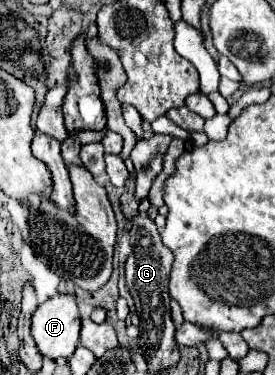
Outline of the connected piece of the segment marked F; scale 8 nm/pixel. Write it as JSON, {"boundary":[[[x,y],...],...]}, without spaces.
{"boundary":[[[56,295],[44,301],[32,315],[32,337],[42,357],[70,359],[78,345],[80,317],[72,295]]]}

